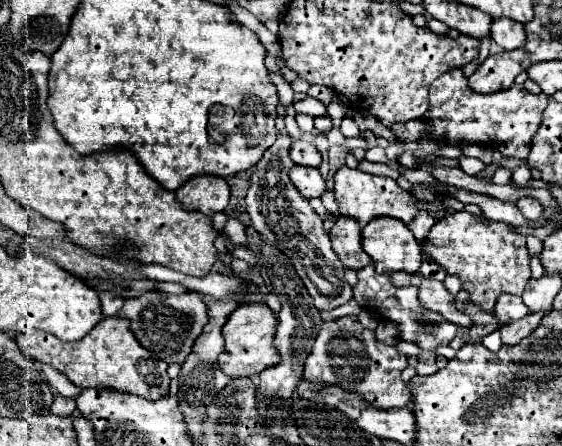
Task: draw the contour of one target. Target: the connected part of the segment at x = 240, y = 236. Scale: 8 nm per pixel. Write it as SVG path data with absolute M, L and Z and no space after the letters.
M228 219L224 231L222 231L234 245L244 245L246 241L246 233L244 233L244 225L236 219Z

